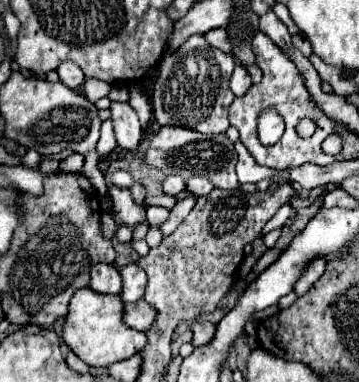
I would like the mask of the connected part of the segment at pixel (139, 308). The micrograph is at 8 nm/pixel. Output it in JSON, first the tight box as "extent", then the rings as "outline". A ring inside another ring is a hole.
{"extent":[124,300,158,332],"outline":[[[146,300],[126,304],[124,310],[126,310],[124,312],[124,322],[134,330],[146,332],[158,320],[158,310],[154,310],[154,306],[150,306]]]}

